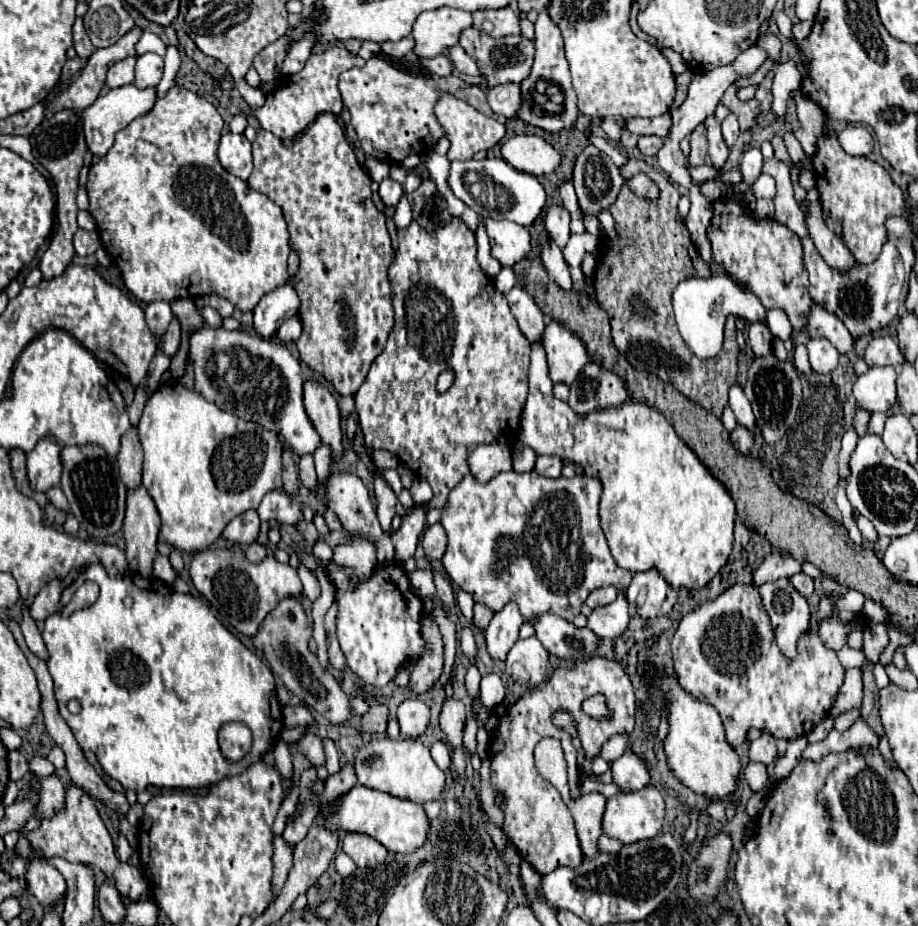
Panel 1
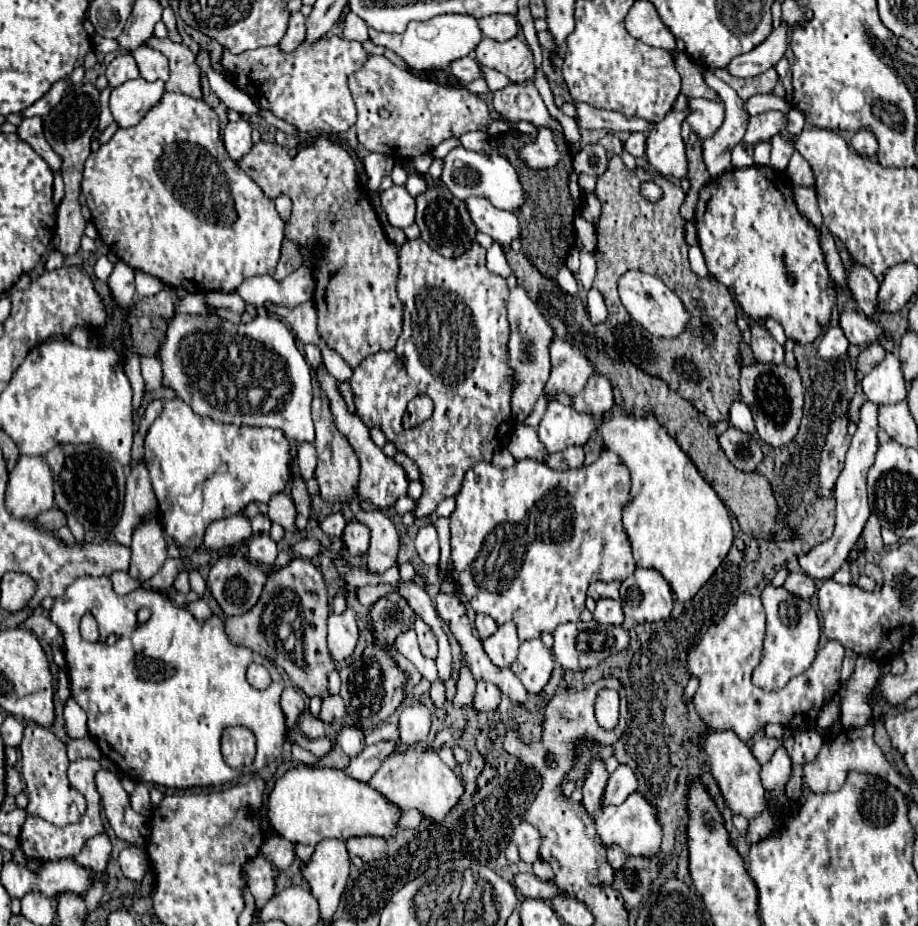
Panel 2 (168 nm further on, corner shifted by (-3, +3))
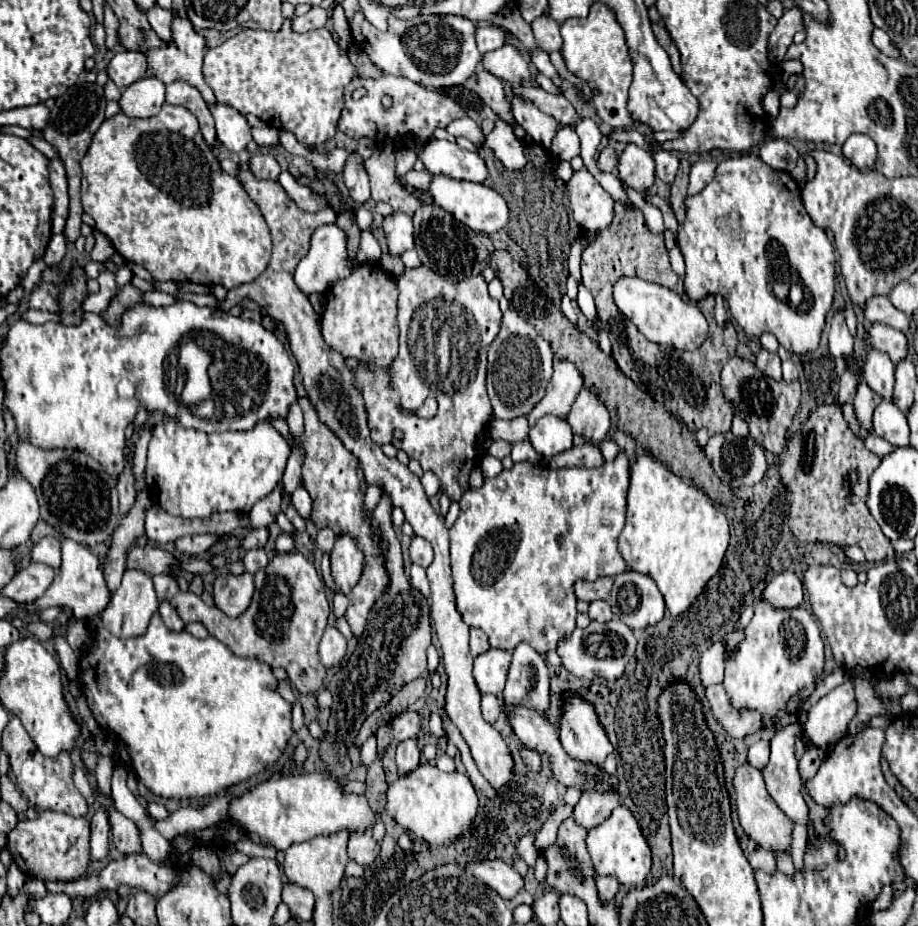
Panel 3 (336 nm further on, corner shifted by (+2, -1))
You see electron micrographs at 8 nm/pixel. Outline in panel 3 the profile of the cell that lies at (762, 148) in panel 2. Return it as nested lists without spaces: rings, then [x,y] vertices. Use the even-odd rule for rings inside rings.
[[[767,139],[759,147],[759,157],[779,171],[791,171],[797,163],[797,149],[791,143],[785,143],[785,139]]]

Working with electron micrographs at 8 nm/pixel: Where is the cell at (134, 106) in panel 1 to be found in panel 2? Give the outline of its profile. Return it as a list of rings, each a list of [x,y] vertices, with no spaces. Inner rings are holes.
[[[142,77],[112,89],[110,113],[118,127],[134,127],[148,107],[156,105],[164,93],[164,81],[148,83]]]

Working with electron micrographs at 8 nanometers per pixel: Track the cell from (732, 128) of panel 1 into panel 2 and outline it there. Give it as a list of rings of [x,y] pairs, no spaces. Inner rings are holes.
[[[705,69],[703,78],[707,85],[722,97],[724,107],[726,107],[726,119],[724,119],[720,131],[716,131],[716,135],[712,139],[702,141],[704,163],[712,177],[720,177],[722,173],[732,169],[730,153],[732,153],[734,145],[740,143],[746,133],[748,113],[744,111],[744,107],[742,107],[744,101],[738,97],[736,91],[717,78],[712,69]]]

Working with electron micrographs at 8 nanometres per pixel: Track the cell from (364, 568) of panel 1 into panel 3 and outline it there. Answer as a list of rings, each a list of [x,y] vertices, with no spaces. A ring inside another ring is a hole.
[[[327,625],[325,633],[323,633],[323,639],[319,643],[319,655],[321,655],[321,663],[331,669],[335,667],[343,657],[345,657],[345,651],[347,651],[347,641],[345,637],[339,633],[337,627],[333,625]]]

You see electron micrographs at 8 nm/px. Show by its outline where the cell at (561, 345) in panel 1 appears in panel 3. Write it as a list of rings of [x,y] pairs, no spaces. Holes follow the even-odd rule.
[[[555,359],[553,377],[547,385],[547,393],[529,413],[527,417],[529,425],[533,427],[543,415],[555,415],[555,417],[565,419],[581,387],[583,387],[583,377],[579,375],[577,367],[573,363]]]

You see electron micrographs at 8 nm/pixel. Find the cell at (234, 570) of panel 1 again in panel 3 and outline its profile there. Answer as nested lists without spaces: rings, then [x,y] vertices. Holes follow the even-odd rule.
[[[225,575],[217,577],[213,585],[215,605],[229,617],[239,617],[251,603],[253,597],[253,575]]]

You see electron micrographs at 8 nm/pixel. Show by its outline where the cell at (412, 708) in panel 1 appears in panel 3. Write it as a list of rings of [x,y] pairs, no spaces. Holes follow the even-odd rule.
[[[409,739],[409,741],[399,743],[397,745],[397,769],[399,769],[399,775],[405,777],[411,771],[415,771],[419,767],[419,757],[421,757],[421,751],[417,747],[417,741]]]

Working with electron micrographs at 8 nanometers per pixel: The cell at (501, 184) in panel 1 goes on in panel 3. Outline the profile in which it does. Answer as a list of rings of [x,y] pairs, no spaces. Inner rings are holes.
[[[431,139],[419,157],[433,175],[443,173],[453,179],[467,179],[475,183],[483,183],[489,175],[485,161],[477,153],[463,149],[453,141]]]

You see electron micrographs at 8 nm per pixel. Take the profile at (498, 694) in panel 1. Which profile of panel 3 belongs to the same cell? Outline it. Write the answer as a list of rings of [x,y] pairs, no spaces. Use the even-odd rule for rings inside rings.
[[[483,695],[483,699],[481,699],[481,711],[483,711],[483,719],[493,725],[497,721],[499,713],[501,713],[501,705],[499,705],[497,697],[495,695]]]

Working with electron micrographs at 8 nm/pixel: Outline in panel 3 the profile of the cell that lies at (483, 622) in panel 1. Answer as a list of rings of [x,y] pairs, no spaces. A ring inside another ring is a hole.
[[[471,629],[471,655],[477,657],[477,655],[485,653],[487,649],[489,649],[487,635],[483,635],[483,631],[479,631],[479,629]]]

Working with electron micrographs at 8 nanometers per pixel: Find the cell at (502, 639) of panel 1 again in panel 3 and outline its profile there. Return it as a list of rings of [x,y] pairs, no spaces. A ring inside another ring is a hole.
[[[489,649],[487,653],[479,655],[475,659],[473,667],[473,677],[477,683],[477,689],[485,695],[501,695],[507,679],[507,669],[511,663],[511,653],[509,651],[495,651]]]

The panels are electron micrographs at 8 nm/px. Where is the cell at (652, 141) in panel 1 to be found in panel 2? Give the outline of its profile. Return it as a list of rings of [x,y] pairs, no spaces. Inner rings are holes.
[[[632,133],[624,141],[624,149],[634,157],[644,157],[644,153],[646,153],[646,133]]]

